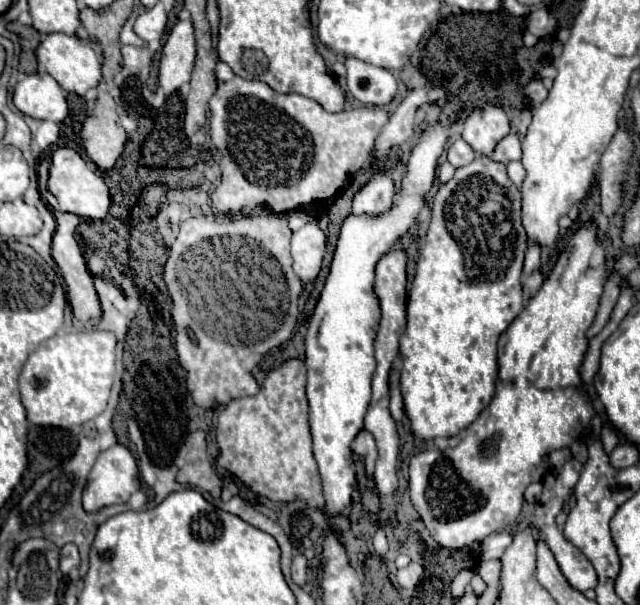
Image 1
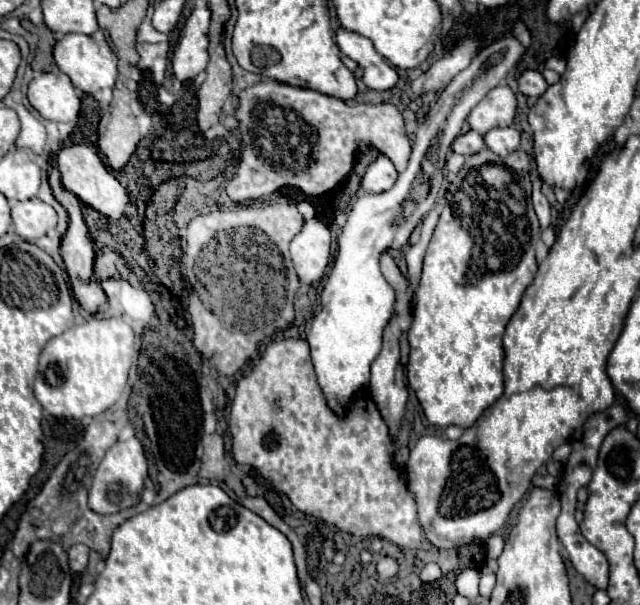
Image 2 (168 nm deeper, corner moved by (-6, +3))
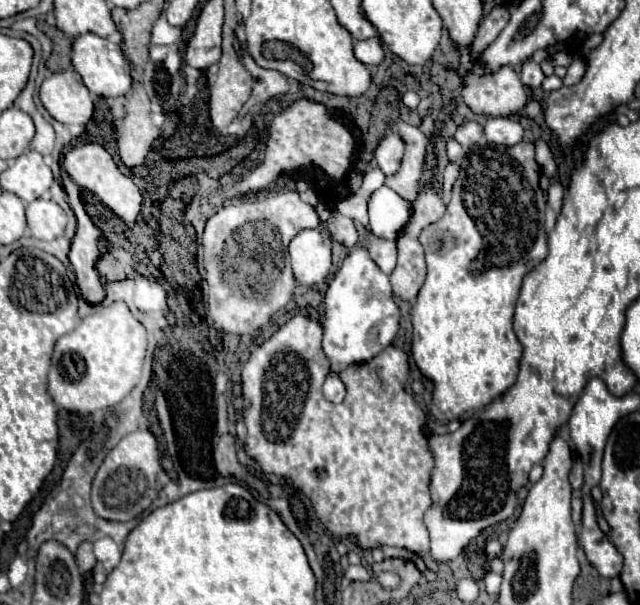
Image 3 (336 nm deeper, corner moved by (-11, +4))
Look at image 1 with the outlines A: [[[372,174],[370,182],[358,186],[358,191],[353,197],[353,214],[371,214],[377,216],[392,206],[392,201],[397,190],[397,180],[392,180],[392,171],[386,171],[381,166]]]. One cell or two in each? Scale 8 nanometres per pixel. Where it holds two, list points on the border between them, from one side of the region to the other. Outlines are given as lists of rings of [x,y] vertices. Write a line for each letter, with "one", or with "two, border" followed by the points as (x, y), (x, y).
A: one

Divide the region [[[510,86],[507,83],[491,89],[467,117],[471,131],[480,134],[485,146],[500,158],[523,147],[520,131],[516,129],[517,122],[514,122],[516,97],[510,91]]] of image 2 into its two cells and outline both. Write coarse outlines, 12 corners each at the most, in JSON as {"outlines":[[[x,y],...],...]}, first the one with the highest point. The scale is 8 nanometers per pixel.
{"outlines":[[[510,83],[491,89],[467,117],[482,138],[516,125]],[[518,126],[497,128],[484,135],[487,148],[507,157],[523,147]]]}

